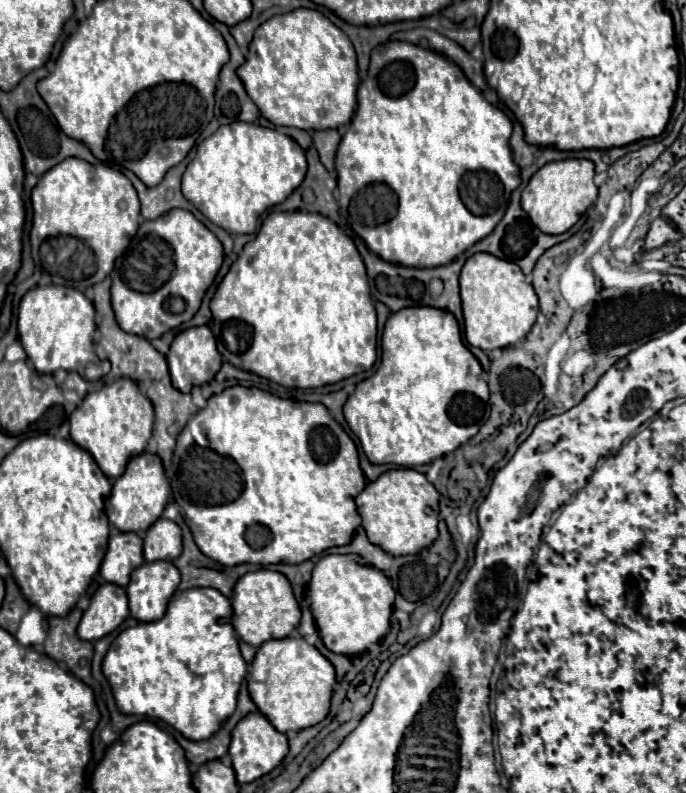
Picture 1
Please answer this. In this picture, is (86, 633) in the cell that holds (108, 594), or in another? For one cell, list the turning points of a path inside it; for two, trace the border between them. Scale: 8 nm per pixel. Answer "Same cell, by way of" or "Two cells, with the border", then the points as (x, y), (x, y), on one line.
Same cell, by way of (87, 617)

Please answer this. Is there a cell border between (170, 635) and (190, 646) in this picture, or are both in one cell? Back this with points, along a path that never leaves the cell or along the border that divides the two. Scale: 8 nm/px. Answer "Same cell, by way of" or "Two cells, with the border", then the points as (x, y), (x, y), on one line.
Same cell, by way of (178, 642)

